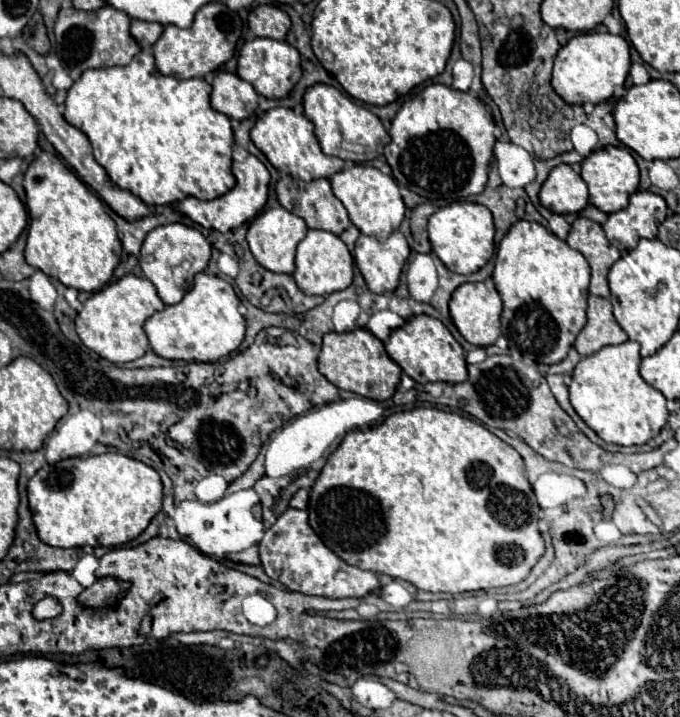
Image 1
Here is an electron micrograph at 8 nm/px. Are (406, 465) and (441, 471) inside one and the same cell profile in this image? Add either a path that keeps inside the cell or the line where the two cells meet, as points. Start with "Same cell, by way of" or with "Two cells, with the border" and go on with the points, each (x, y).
Same cell, by way of (436, 470)

